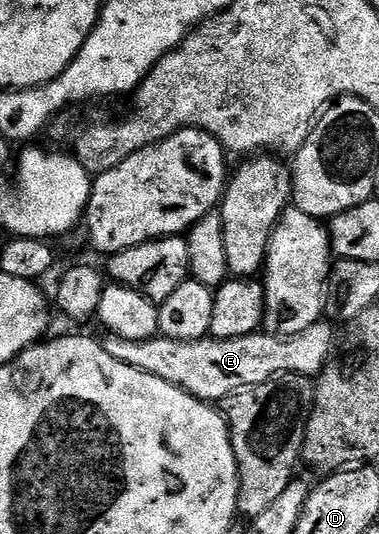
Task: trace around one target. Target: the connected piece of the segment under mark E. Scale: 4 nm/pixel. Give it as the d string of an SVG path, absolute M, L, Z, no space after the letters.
M323 319L291 337L269 331L249 333L236 339L216 339L207 335L198 341L168 339L161 335L143 341L110 337L105 347L112 359L120 359L120 363L128 363L128 367L136 367L136 371L156 375L156 379L164 379L164 383L172 383L201 401L222 403L242 389L251 389L283 373L317 378L336 353L333 328L329 320Z

